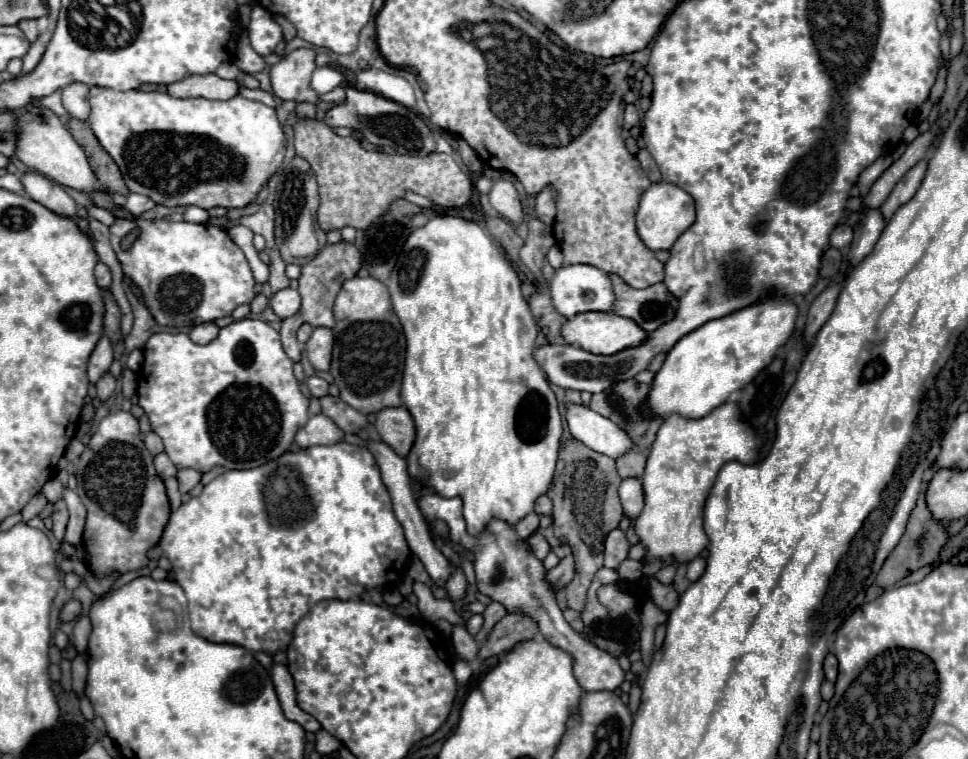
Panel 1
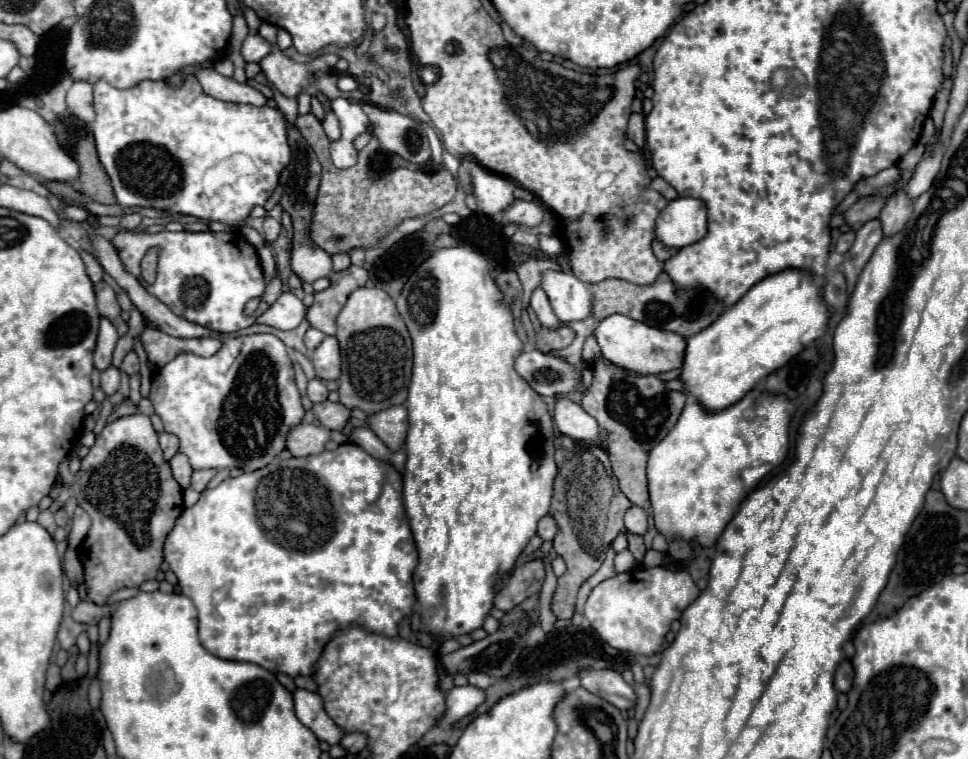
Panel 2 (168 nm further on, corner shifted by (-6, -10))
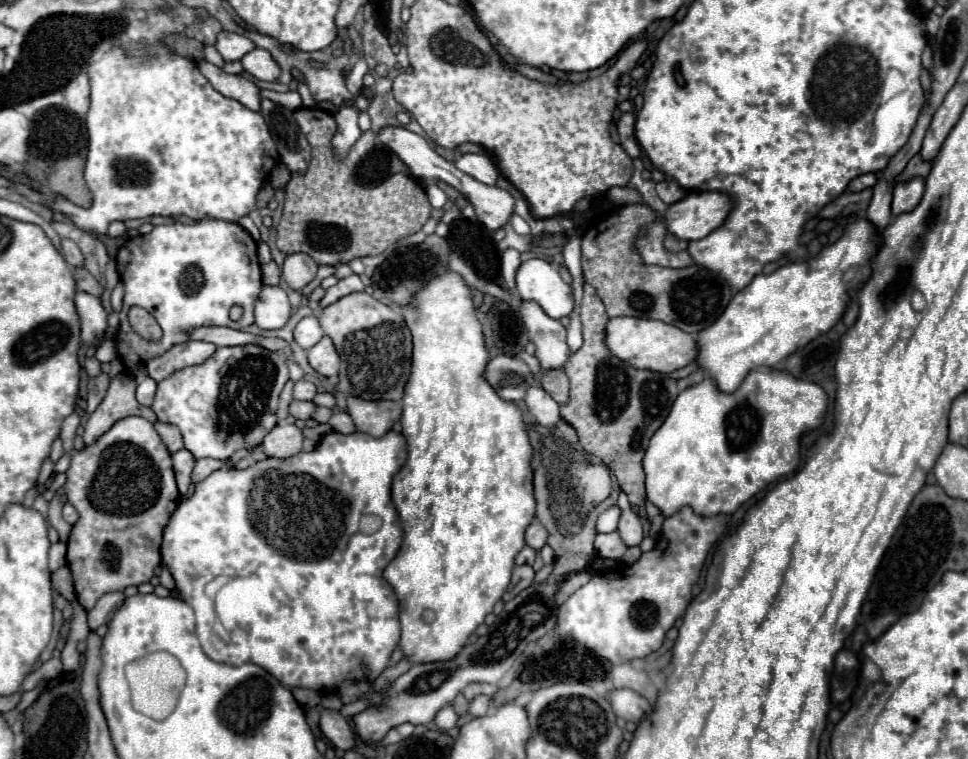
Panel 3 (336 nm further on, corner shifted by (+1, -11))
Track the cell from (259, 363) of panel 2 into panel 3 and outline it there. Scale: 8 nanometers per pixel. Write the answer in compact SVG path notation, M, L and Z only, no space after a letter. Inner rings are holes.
M255 343L239 347L219 347L205 363L179 369L171 373L167 379L159 381L151 409L155 411L157 421L179 427L185 449L191 451L195 459L211 457L225 461L239 449L253 451L255 447L259 447L263 443L263 437L277 425L279 395L287 379L287 361L279 357L279 353L275 351L269 351Z

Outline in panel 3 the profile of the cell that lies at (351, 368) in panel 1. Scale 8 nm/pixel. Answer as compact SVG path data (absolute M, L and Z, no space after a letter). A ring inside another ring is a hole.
M351 293L325 307L319 315L319 323L323 333L333 339L341 357L337 391L365 401L399 401L403 397L411 369L411 335L401 313L369 293Z

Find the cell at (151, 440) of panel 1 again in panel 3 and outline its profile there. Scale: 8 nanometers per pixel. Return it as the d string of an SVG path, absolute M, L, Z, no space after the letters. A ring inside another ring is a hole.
M155 423L155 431L163 439L169 453L183 449L183 439L181 439L181 433L179 433L177 427L171 427L171 425L165 425L165 423Z

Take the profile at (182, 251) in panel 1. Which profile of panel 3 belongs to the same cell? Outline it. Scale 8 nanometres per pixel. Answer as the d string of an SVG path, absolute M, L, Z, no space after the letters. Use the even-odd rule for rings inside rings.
M215 219L197 221L195 225L159 225L147 235L129 239L119 249L117 269L125 285L125 297L115 343L119 357L129 369L127 375L131 377L147 355L159 355L159 351L167 351L167 347L187 341L187 331L195 327L221 325L245 329L255 323L253 309L263 283L257 245L241 225ZM133 305L147 309L157 319L163 329L163 337L159 341L147 341L131 329L127 311ZM233 305L243 307L243 317L239 321L229 319L229 309Z

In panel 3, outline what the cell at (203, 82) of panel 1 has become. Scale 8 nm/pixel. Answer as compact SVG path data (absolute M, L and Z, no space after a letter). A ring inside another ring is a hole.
M201 61L199 71L209 79L209 83L213 85L215 91L219 91L221 95L225 95L229 99L243 103L251 111L259 111L261 99L259 99L259 89L253 81L249 81L241 75L229 75L223 69L211 65L209 61Z

